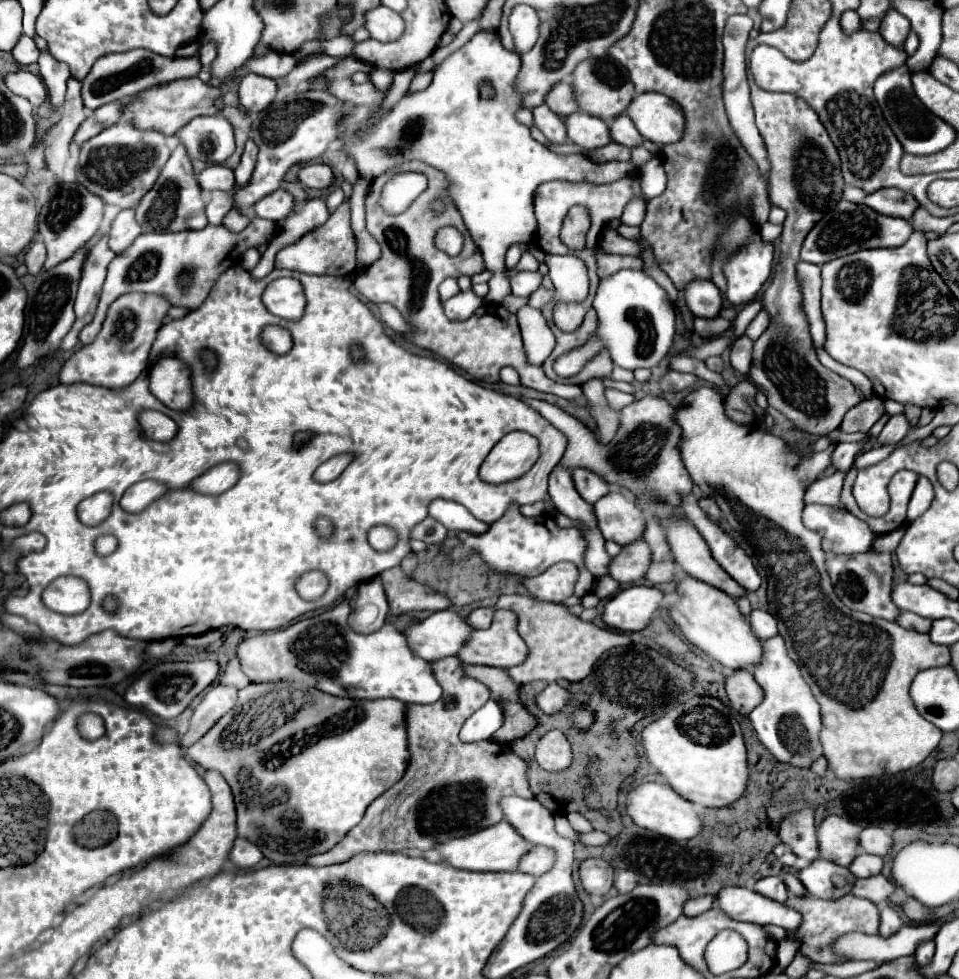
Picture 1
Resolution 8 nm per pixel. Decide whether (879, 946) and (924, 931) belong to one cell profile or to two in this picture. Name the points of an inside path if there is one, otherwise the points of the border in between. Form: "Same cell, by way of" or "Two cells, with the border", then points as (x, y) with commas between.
Same cell, by way of (895, 949)

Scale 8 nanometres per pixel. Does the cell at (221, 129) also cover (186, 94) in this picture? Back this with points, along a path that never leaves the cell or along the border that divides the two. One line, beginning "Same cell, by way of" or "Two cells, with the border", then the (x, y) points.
Two cells, with the border (174, 138), (175, 134), (182, 127), (187, 126), (194, 117), (212, 116), (220, 113)

